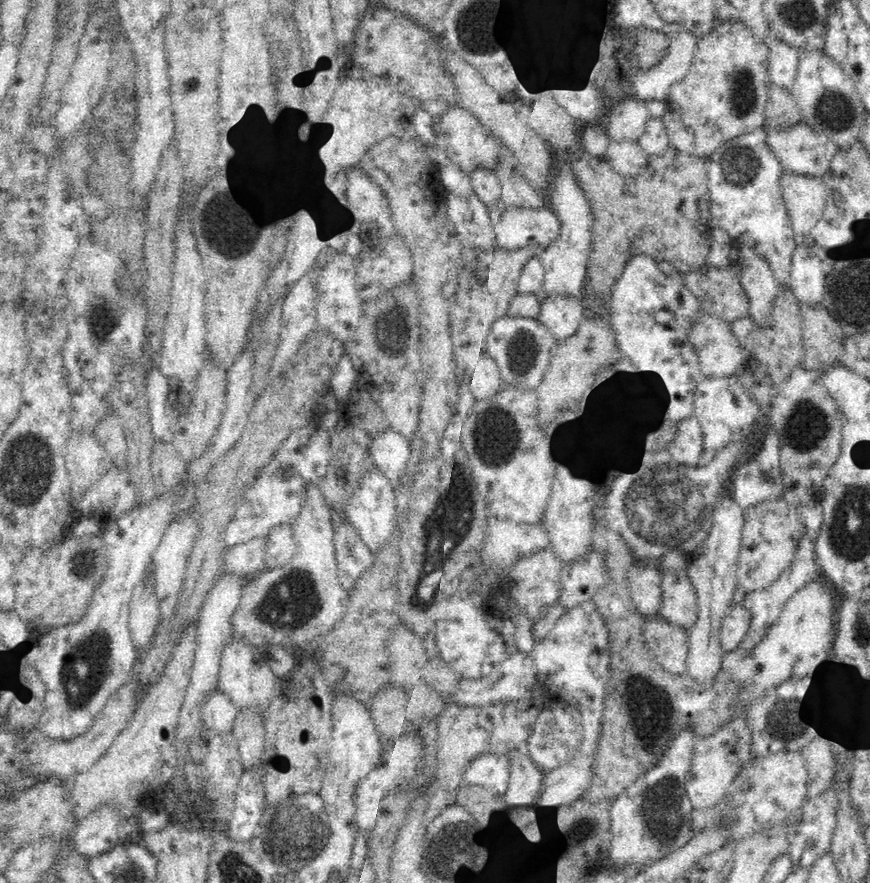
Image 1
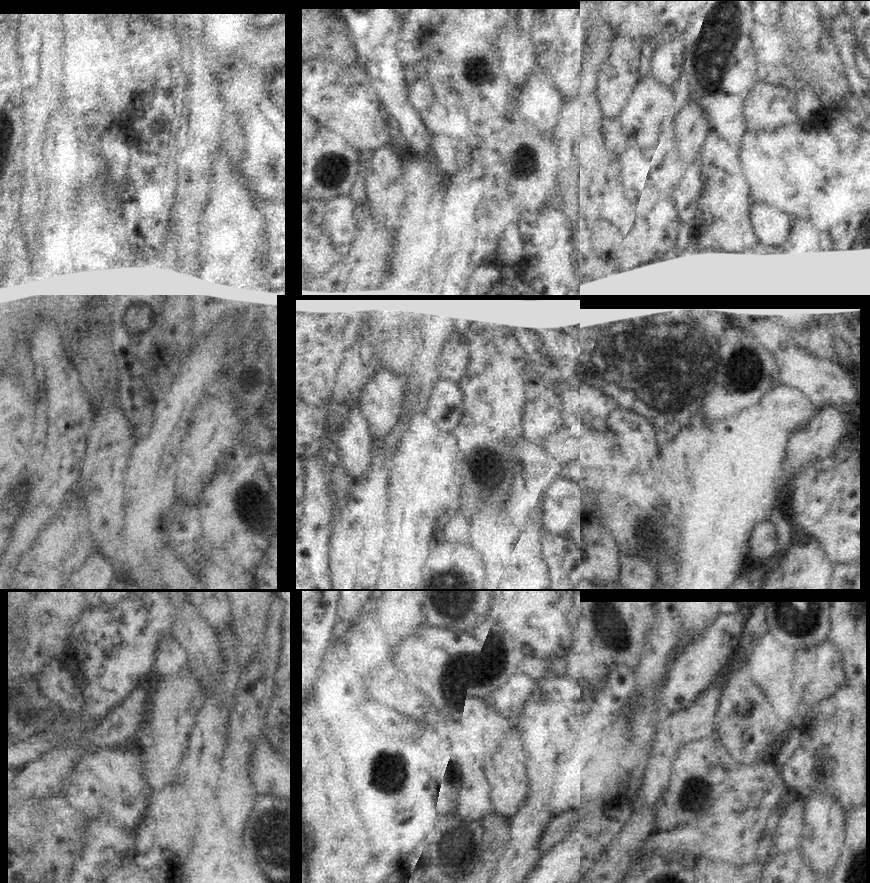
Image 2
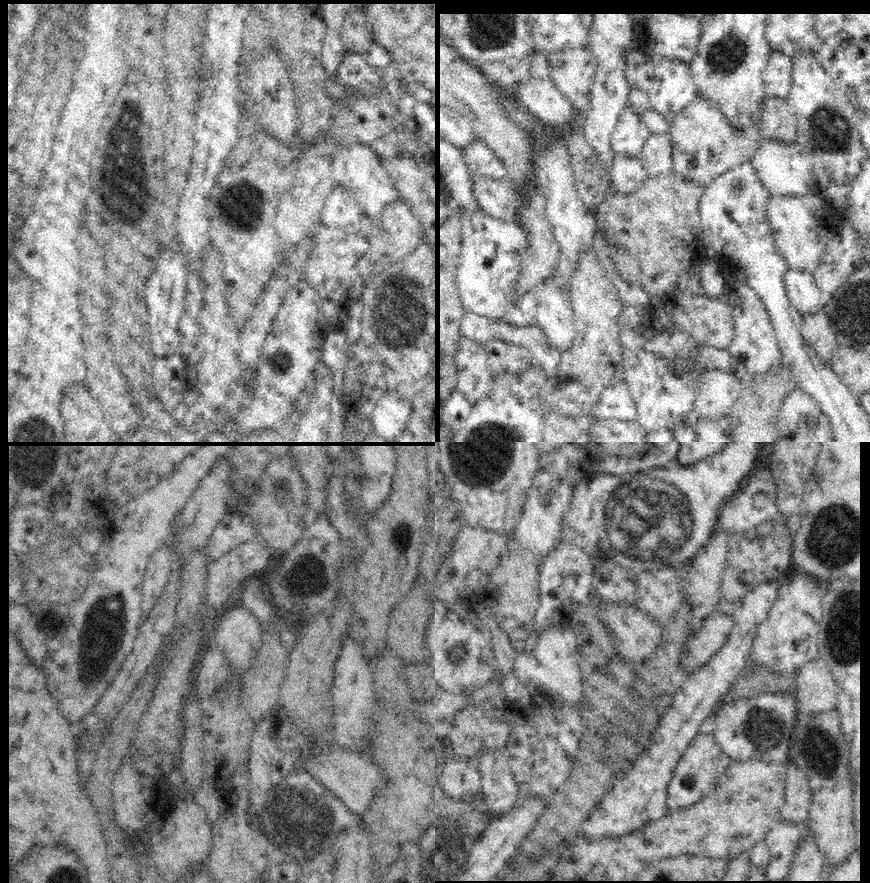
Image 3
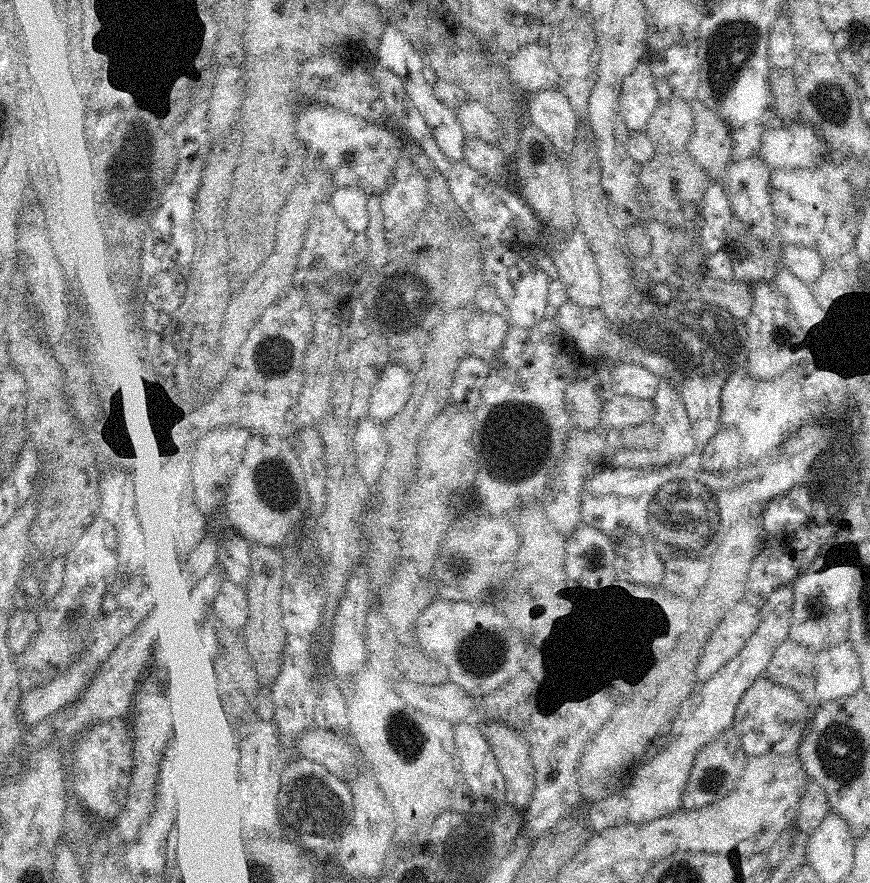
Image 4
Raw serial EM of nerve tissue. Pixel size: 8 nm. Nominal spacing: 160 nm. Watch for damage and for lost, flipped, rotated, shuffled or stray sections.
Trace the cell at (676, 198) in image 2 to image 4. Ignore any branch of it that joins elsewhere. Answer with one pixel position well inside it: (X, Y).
(718, 209)

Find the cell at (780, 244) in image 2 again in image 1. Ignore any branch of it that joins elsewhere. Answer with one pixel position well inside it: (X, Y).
(808, 273)

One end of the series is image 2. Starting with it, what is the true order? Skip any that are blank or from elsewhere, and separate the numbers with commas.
2, 4, 3, 1

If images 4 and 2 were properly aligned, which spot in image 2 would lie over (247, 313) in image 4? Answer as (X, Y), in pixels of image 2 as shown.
(225, 338)

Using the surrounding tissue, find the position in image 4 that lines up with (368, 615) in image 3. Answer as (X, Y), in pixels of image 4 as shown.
(368, 609)

